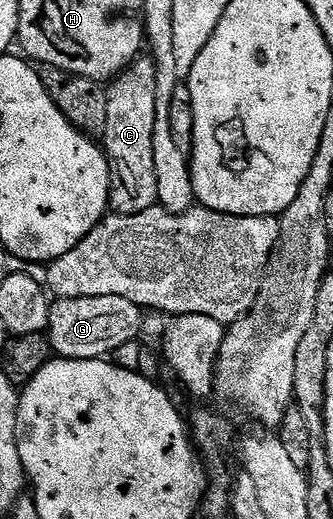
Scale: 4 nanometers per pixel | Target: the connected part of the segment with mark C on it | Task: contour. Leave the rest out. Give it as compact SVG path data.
M138 57L117 75L107 90L107 128L103 135L103 149L109 159L109 204L119 214L147 212L147 208L158 205L159 187L155 184L156 72L152 57Z

